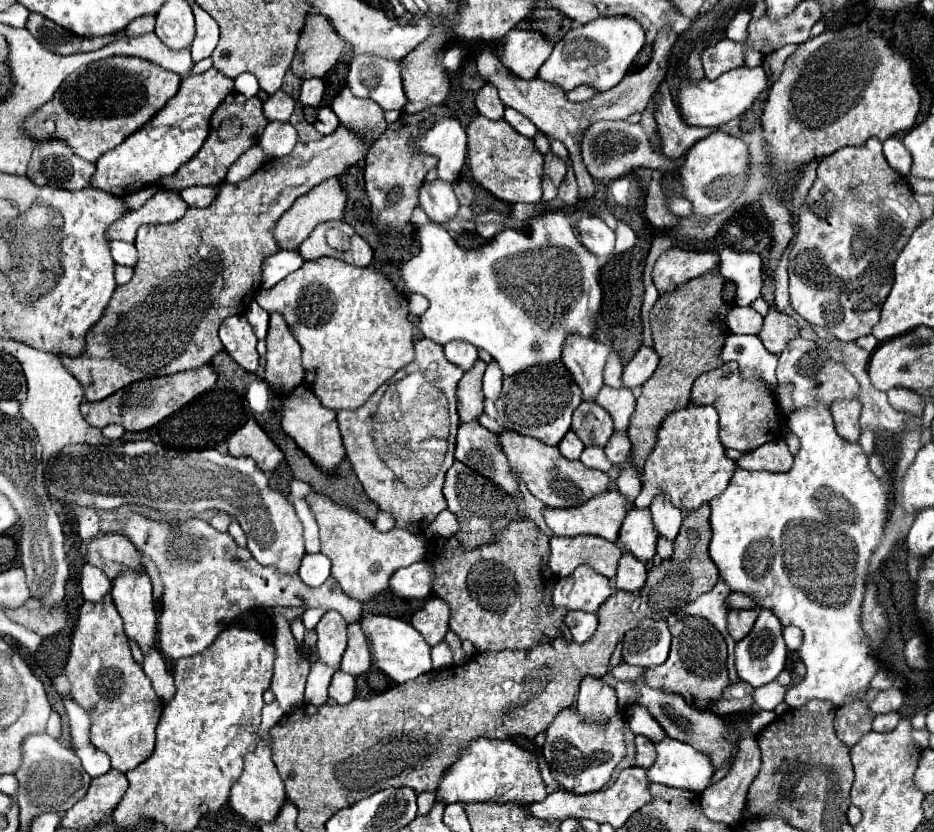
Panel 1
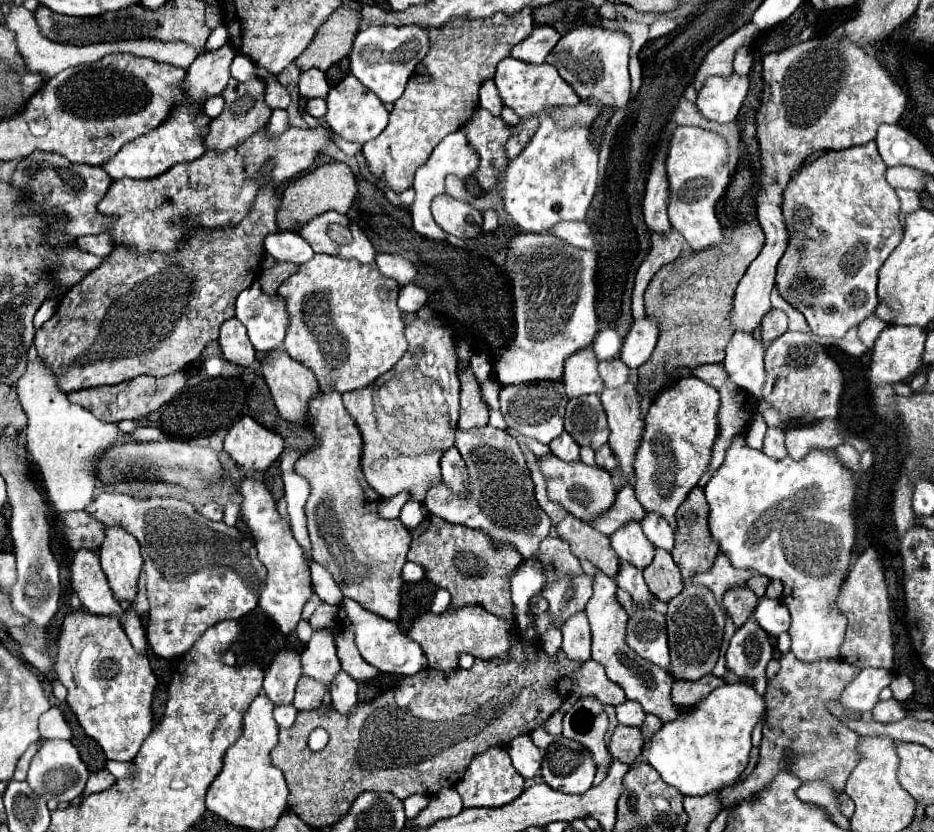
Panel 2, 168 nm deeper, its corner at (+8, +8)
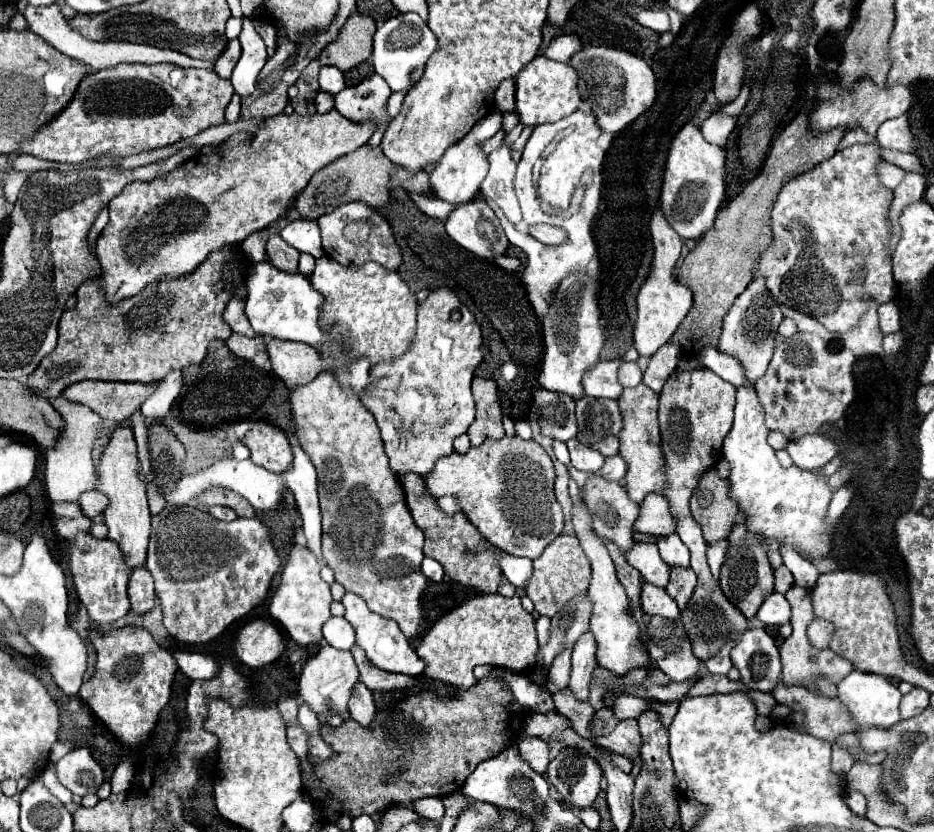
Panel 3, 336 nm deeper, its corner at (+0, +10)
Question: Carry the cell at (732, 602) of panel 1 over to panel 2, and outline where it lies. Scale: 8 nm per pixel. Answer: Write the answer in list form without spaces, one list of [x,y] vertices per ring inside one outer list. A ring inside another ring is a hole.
[[[757,574],[757,576],[753,576],[753,578],[747,580],[747,586],[749,586],[759,598],[763,598],[763,596],[765,596],[765,590],[767,590],[767,586],[769,586],[769,582],[771,582],[771,580],[767,580],[767,576]]]

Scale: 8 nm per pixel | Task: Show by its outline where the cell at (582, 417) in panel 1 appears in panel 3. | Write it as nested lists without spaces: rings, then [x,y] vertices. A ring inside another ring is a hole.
[[[583,396],[577,400],[577,438],[601,452],[603,456],[613,456],[619,450],[619,430],[621,430],[621,414],[615,400],[599,400]]]

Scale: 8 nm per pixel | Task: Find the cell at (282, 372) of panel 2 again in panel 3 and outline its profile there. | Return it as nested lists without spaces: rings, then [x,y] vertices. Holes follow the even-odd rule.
[[[271,338],[267,340],[267,354],[273,372],[291,392],[295,386],[315,380],[315,376],[325,370],[319,352],[313,346],[301,342],[283,342]]]

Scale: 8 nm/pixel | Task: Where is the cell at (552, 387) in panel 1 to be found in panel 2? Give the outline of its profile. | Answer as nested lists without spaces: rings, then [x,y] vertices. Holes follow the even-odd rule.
[[[537,382],[527,386],[503,386],[499,392],[501,414],[509,428],[517,430],[519,434],[549,444],[557,436],[563,434],[563,416],[567,406],[567,394],[563,382]]]

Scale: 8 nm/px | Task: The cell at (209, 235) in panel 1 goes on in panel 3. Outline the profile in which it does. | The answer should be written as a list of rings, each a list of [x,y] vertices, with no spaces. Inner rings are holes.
[[[227,244],[227,248],[213,252],[199,264],[191,276],[161,280],[155,288],[145,288],[139,296],[115,304],[115,308],[107,304],[103,288],[99,288],[99,278],[83,282],[75,292],[75,308],[67,308],[59,320],[55,350],[43,358],[29,386],[51,400],[81,380],[159,382],[173,370],[199,366],[205,360],[211,340],[227,340],[231,336],[231,326],[223,320],[223,312],[233,296],[245,300],[245,280],[251,266],[241,246]],[[227,266],[231,266],[231,282],[223,278]]]

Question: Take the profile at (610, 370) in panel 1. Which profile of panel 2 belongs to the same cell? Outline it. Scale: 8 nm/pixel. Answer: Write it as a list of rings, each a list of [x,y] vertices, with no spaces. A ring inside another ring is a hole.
[[[615,358],[615,360],[599,362],[599,374],[607,388],[615,388],[615,386],[623,386],[627,382],[629,368],[619,358]]]

